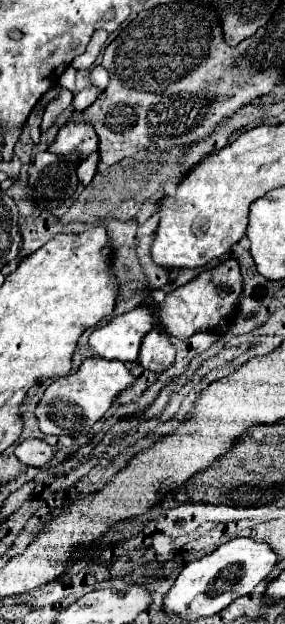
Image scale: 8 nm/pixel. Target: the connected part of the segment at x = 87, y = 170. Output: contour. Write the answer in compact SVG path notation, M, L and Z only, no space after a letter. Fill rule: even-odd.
M92 153L88 159L84 159L80 165L78 165L78 169L76 169L76 173L78 173L78 181L82 183L82 185L88 185L90 181L92 181L92 177L94 177L94 169L96 169L96 163L98 163L98 153Z

